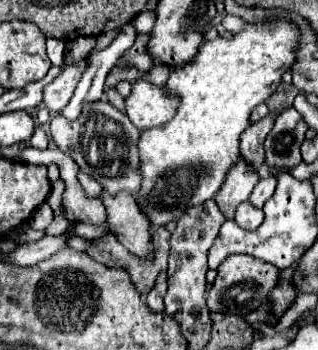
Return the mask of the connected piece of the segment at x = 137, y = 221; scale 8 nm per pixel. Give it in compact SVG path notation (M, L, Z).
M102 190L100 200L106 206L106 224L110 228L110 234L114 234L118 242L122 242L132 254L150 258L150 222L146 220L146 216L142 216L142 210L138 208L134 196L128 192L110 196L106 190Z

